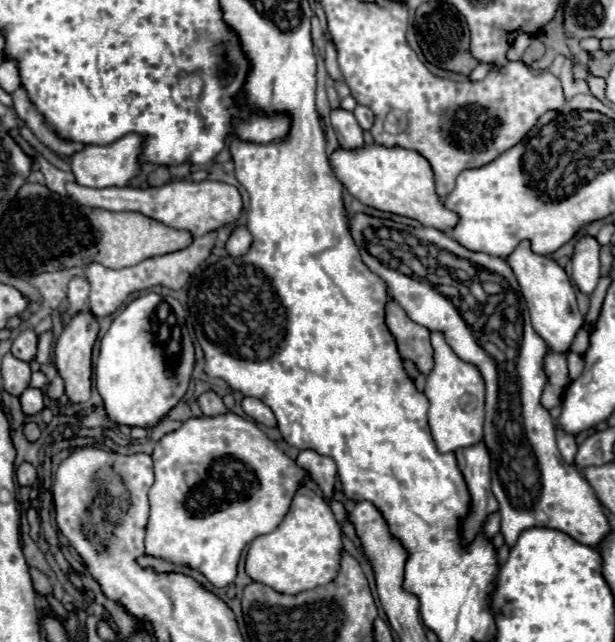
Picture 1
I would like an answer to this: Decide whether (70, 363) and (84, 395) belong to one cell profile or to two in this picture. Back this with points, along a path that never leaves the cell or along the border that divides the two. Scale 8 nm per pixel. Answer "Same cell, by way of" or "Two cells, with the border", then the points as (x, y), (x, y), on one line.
Same cell, by way of (74, 379)

